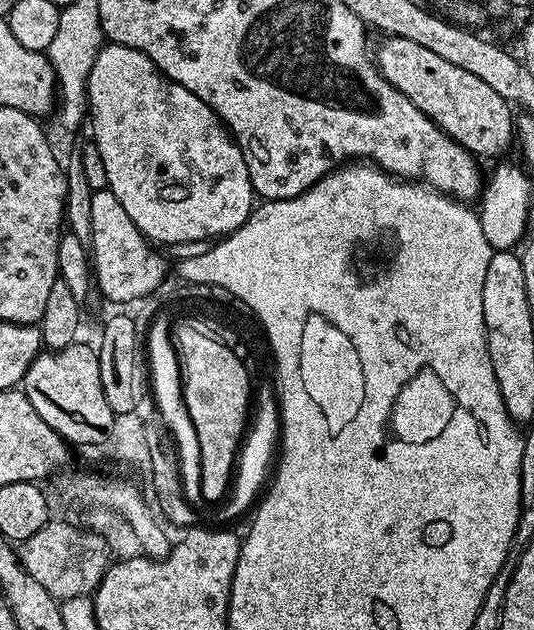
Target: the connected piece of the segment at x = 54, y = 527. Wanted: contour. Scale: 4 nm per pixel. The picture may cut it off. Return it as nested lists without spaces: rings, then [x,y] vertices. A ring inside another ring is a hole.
[[[57,521],[45,523],[40,533],[32,533],[32,537],[17,548],[18,559],[24,569],[28,569],[28,573],[32,573],[32,577],[36,577],[36,581],[40,581],[40,585],[44,585],[44,589],[48,589],[48,593],[59,601],[80,595],[93,596],[112,562],[104,537],[77,525]]]

